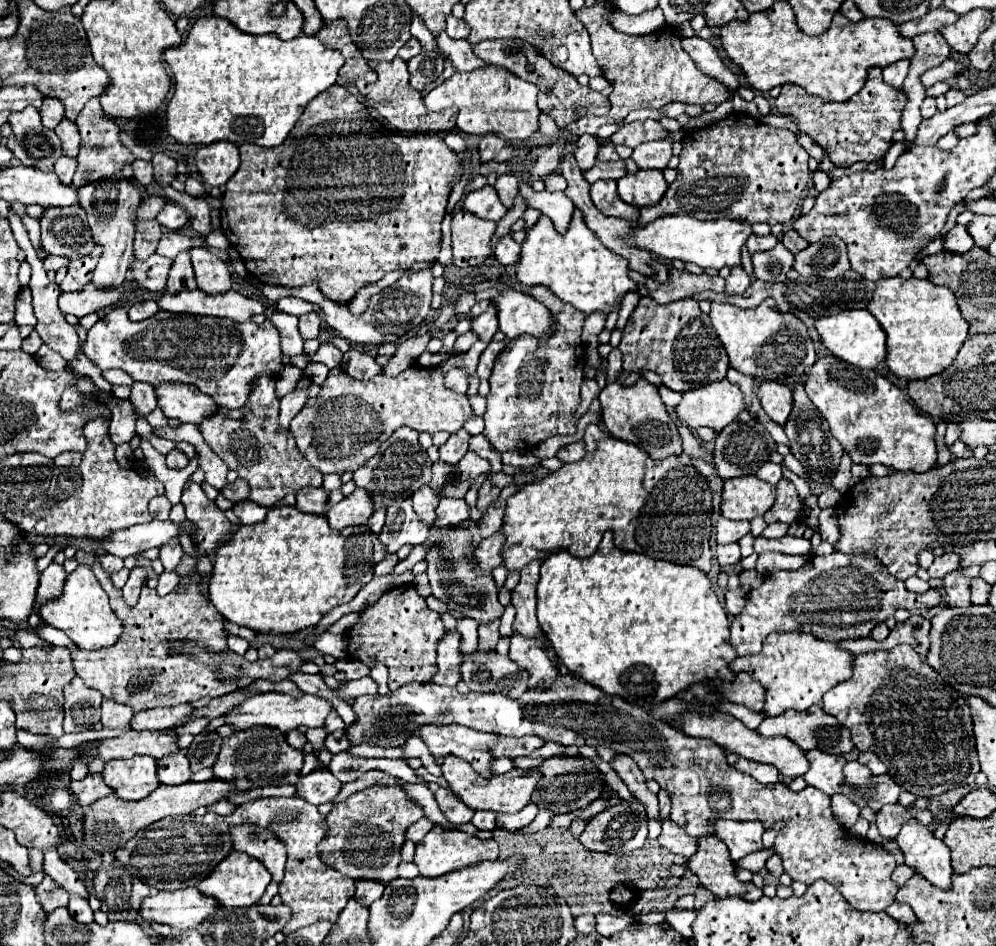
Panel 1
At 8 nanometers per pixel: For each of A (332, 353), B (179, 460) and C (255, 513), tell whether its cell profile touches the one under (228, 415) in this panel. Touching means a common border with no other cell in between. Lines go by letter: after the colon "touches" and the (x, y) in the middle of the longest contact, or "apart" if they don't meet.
A: apart
B: apart
C: touches (256, 503)

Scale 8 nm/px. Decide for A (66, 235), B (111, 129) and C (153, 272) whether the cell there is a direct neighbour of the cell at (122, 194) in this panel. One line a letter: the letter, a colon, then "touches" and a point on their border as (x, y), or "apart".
A: touches (89, 224)
B: touches (98, 180)
C: touches (129, 268)

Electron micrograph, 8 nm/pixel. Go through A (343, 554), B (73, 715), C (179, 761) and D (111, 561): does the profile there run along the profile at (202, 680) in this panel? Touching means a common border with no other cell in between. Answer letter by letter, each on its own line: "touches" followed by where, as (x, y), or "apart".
A: touches (215, 609)
B: touches (89, 686)
C: apart
D: touches (102, 566)

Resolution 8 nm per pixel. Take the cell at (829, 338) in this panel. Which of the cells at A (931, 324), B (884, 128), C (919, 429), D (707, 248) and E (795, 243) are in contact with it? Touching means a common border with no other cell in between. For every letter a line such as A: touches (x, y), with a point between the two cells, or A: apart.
A: touches (881, 328)
B: apart
C: touches (851, 363)
D: apart
E: apart

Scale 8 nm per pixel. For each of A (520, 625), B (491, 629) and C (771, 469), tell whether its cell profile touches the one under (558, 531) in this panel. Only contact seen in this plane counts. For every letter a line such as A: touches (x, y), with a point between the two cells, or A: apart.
A: touches (530, 562)
B: apart
C: apart

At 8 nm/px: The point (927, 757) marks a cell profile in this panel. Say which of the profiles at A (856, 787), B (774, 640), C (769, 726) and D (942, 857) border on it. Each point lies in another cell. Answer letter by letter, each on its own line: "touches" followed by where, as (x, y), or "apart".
A: touches (895, 781)
B: touches (839, 682)
C: touches (839, 722)
D: apart

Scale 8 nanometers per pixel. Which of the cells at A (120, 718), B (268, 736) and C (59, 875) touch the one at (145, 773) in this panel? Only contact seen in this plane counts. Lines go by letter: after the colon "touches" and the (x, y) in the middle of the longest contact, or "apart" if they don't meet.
A: apart
B: apart
C: apart

